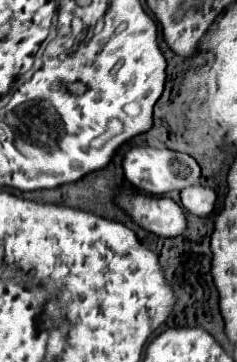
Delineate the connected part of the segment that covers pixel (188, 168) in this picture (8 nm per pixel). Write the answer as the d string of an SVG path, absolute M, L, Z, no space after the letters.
M134 146L128 152L124 152L122 158L122 170L126 180L146 192L146 194L154 194L154 196L164 196L172 190L182 190L186 186L198 184L200 180L200 166L196 164L196 160L188 154L182 152L174 152L168 148L148 148L148 146Z

